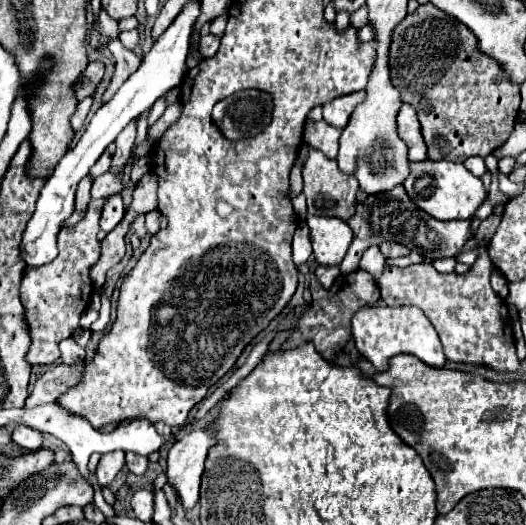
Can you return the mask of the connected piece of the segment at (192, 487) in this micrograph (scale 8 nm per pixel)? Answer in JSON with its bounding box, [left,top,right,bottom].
[168,427,214,509]

